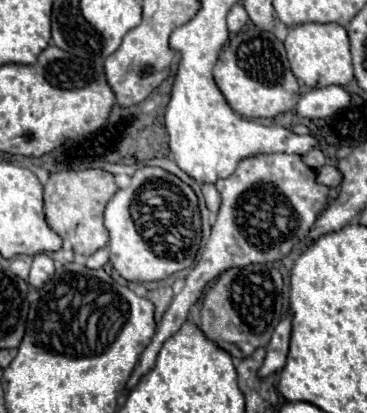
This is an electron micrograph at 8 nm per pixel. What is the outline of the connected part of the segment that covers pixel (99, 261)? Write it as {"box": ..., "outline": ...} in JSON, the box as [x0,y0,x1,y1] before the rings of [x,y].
{"box":[87,248,108,270],"outline":[[[101,248],[100,250],[89,256],[87,260],[87,267],[95,270],[103,268],[107,263],[106,257],[104,257],[106,251],[108,250],[105,248]]]}

